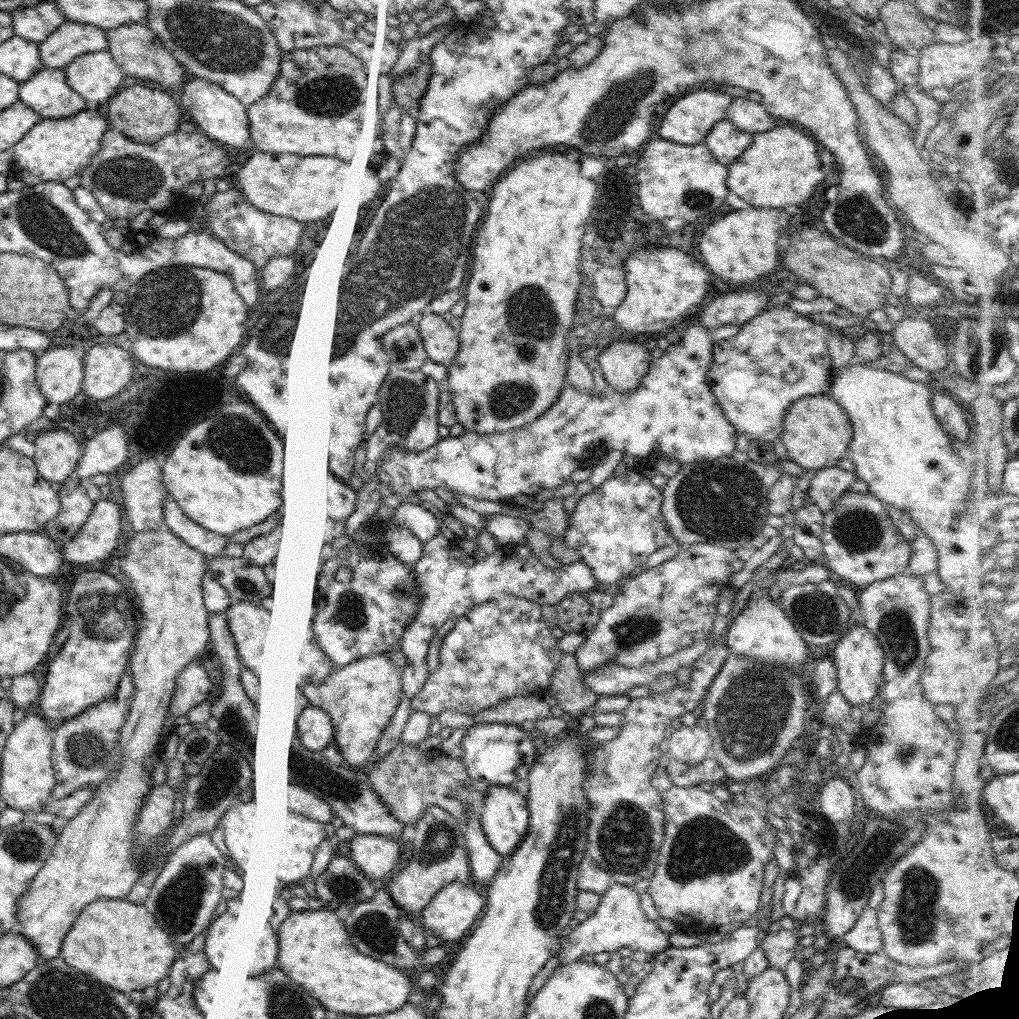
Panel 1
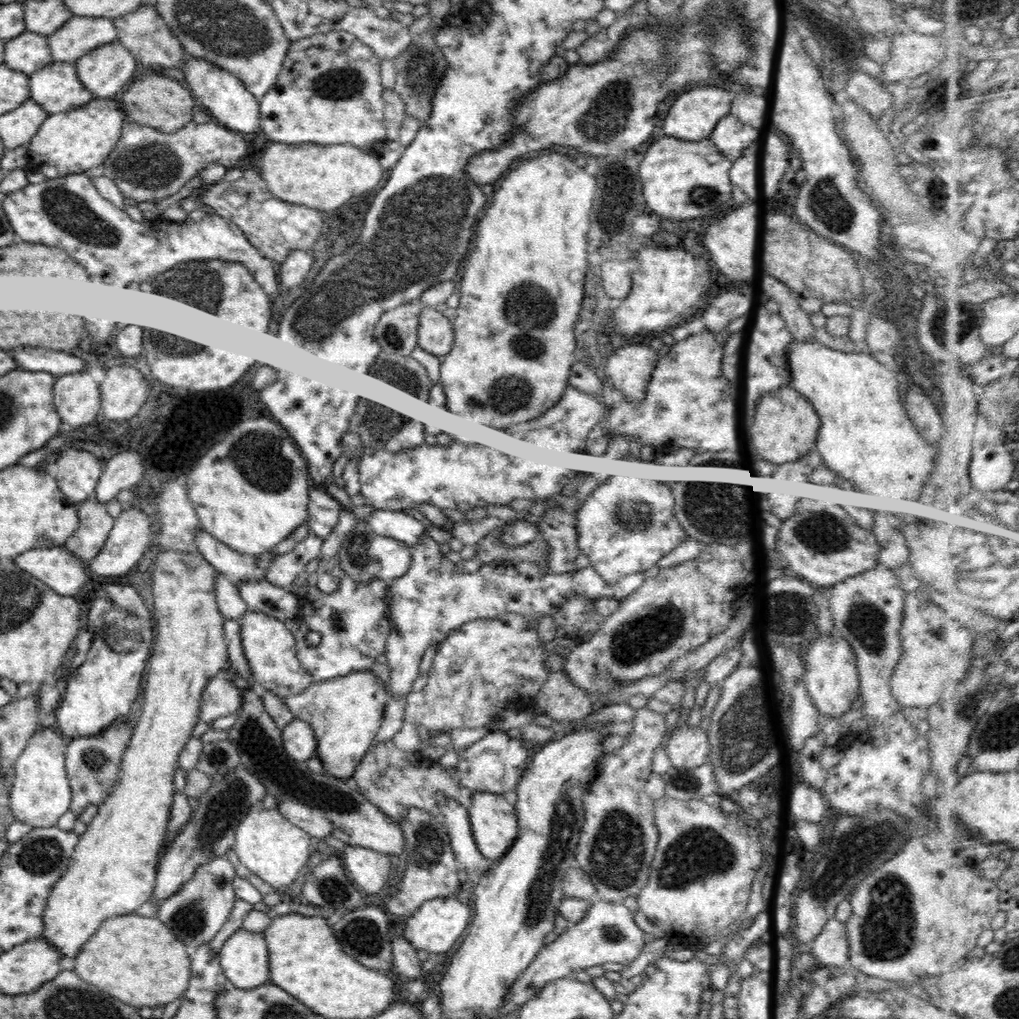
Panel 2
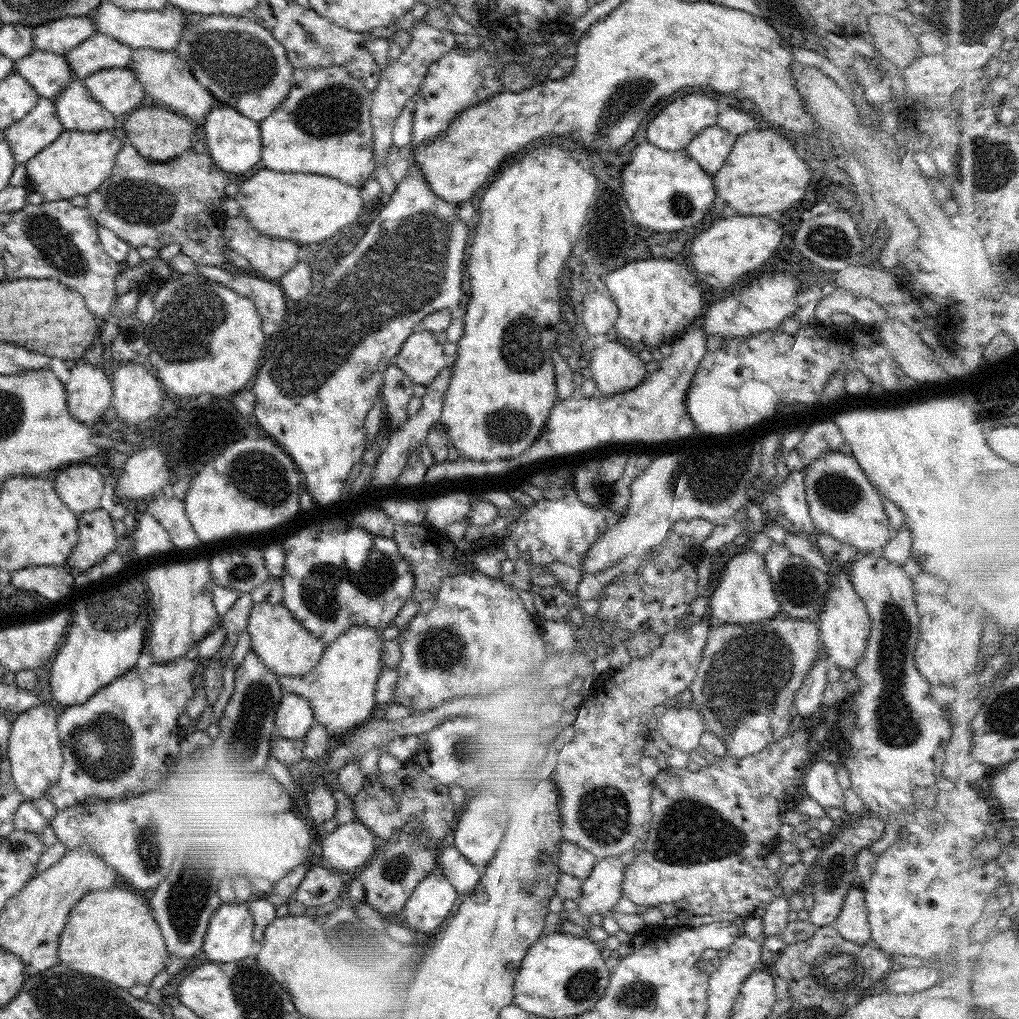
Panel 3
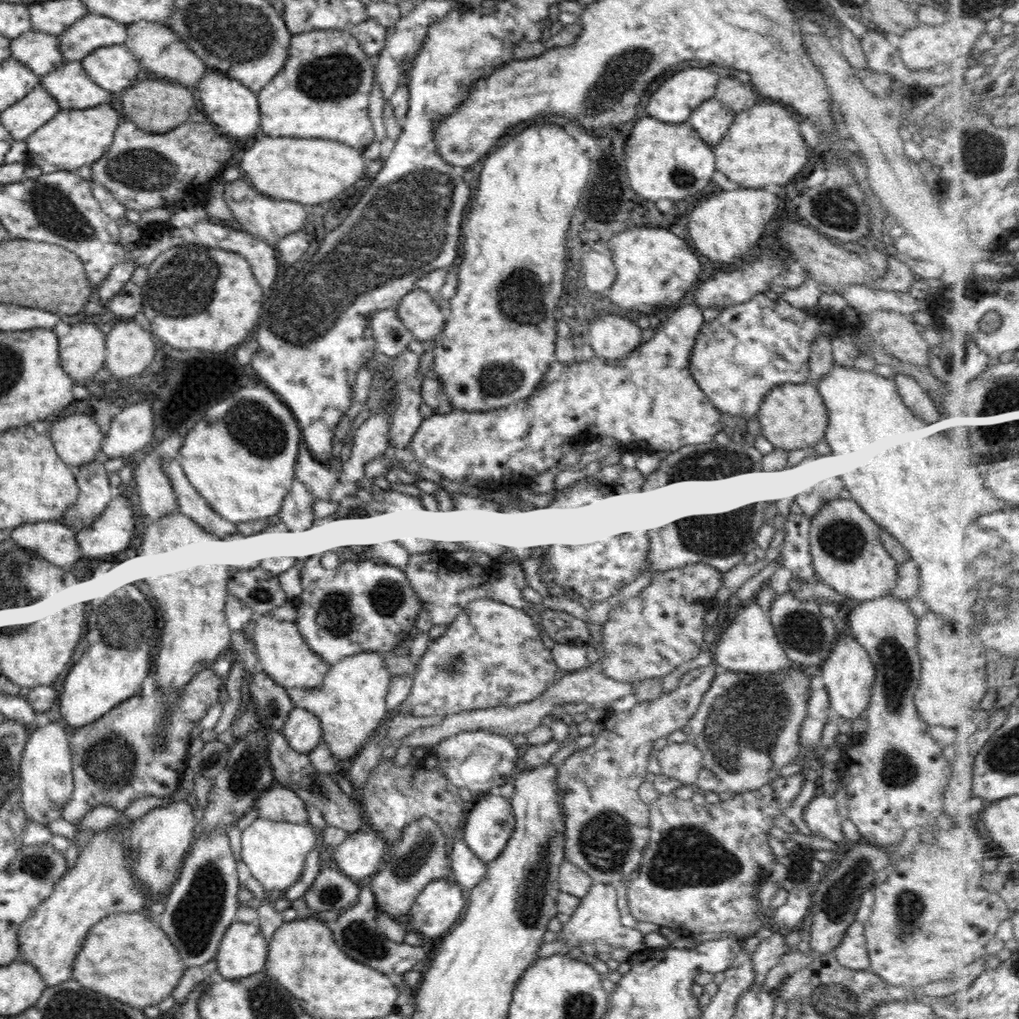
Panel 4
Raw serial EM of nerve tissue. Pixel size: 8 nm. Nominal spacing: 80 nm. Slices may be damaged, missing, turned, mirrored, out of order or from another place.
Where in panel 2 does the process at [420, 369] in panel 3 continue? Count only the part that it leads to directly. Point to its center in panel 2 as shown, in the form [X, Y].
[436, 335]

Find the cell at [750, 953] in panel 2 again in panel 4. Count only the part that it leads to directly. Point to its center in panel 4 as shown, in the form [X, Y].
[769, 952]

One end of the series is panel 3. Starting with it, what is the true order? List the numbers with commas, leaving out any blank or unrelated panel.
3, 4, 1, 2

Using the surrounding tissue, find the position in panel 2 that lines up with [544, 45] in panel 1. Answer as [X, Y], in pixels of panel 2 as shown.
[549, 37]

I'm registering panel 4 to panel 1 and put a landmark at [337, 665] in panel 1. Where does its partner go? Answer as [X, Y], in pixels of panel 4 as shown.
[322, 669]

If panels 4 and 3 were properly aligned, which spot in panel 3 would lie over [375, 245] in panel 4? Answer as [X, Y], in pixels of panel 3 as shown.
[376, 286]

